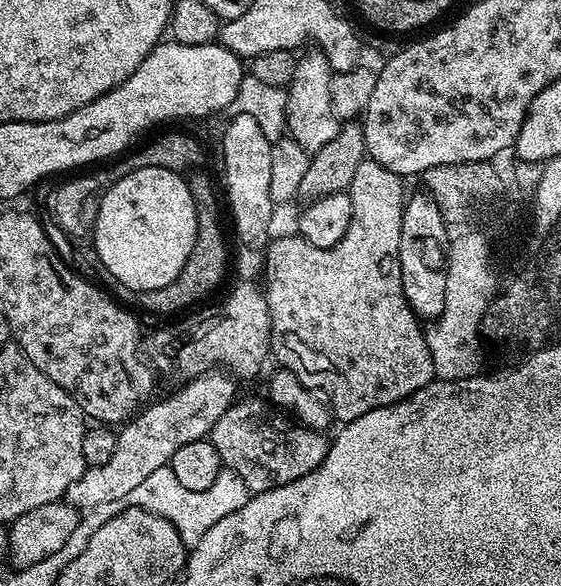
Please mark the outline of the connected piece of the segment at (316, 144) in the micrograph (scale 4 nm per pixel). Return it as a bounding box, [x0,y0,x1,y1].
[285,51,343,155]

